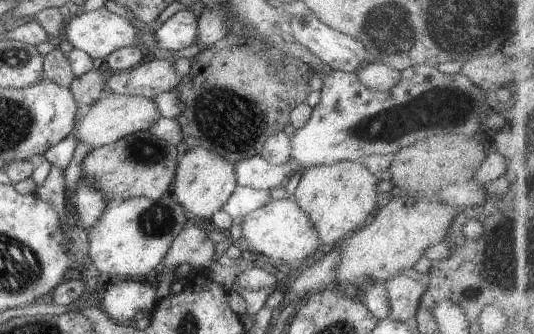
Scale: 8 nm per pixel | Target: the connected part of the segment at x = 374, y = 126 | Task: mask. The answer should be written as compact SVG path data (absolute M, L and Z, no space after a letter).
M411 66L401 71L398 85L388 91L365 87L354 73L331 70L322 76L321 101L313 108L313 113L304 127L294 131L290 138L293 159L299 169L311 169L333 165L339 161L362 161L369 155L395 156L397 151L412 145L415 141L439 134L459 133L472 137L481 129L486 116L499 117L485 105L485 93L465 77L465 75L443 74L435 66Z

